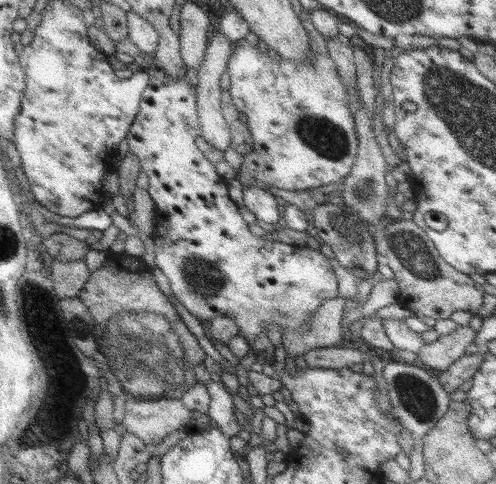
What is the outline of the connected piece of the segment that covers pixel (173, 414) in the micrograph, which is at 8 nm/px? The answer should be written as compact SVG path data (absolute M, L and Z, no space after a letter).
M130 398L123 406L121 424L126 432L139 438L148 448L162 441L167 434L191 423L189 412L175 399L153 399L153 402Z

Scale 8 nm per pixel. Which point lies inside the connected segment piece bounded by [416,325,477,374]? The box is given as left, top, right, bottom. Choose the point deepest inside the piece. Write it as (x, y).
(438, 355)

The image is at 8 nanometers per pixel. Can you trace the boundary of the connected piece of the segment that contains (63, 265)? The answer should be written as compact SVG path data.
M77 260L77 262L53 261L49 272L52 290L59 300L75 300L75 295L82 290L89 274L83 260Z

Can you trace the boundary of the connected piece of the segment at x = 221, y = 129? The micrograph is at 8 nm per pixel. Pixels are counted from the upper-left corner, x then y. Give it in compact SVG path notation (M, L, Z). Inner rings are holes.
M218 30L208 38L208 43L202 56L200 66L197 68L197 85L194 86L196 94L196 119L200 128L200 137L207 141L213 148L224 151L230 143L228 124L222 117L220 109L219 78L226 70L227 60L229 59L230 40L227 40Z

